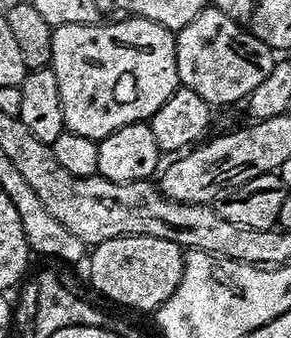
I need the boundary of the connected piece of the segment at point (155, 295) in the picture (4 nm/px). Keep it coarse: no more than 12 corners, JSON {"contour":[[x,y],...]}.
{"contour":[[106,239],[88,277],[102,296],[151,310],[178,287],[183,248]]}

